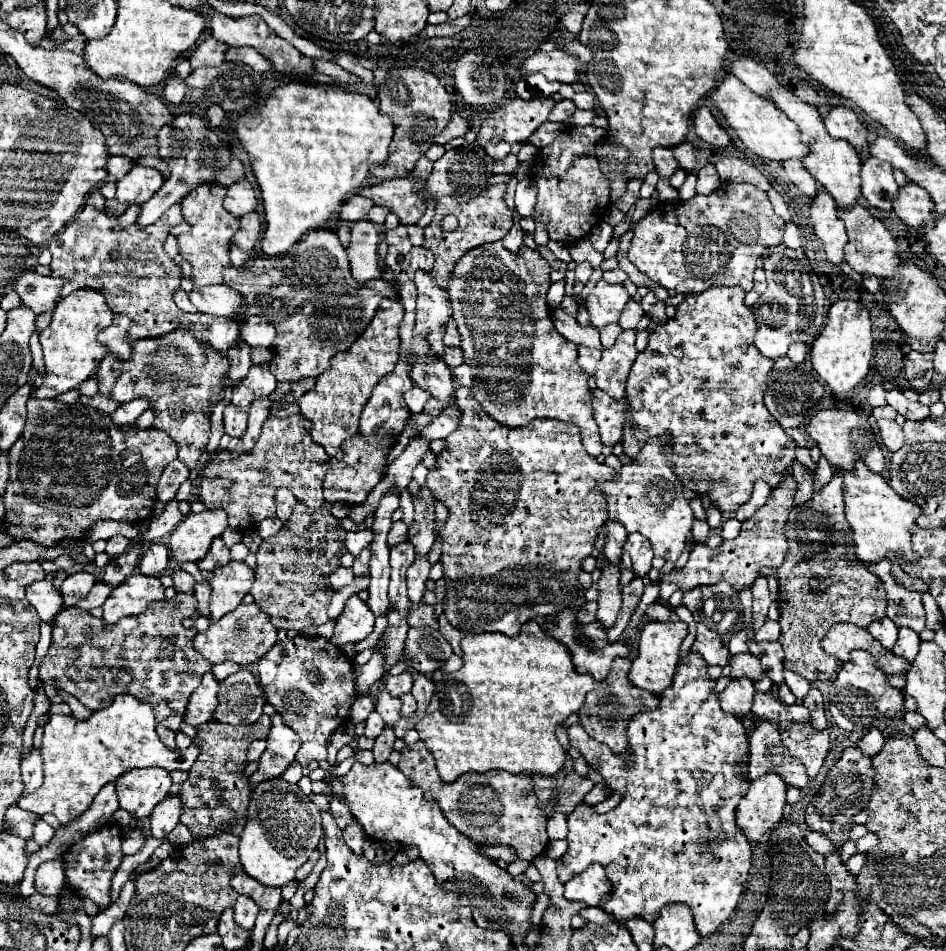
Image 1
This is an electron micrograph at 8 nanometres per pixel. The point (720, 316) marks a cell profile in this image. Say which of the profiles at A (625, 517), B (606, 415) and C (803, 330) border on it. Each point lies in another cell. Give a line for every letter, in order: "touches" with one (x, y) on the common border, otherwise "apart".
A: touches (672, 453)
B: touches (630, 410)
C: touches (755, 335)

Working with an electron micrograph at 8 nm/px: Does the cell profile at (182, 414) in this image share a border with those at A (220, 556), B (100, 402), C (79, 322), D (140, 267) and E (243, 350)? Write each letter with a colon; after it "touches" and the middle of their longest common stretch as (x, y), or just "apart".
A: apart
B: touches (108, 398)
C: touches (99, 363)
D: touches (166, 334)
E: touches (228, 370)

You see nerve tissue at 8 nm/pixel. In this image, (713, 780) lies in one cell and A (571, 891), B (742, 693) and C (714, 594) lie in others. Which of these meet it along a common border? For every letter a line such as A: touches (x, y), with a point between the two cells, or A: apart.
A: touches (605, 874)
B: touches (723, 709)
C: touches (701, 656)

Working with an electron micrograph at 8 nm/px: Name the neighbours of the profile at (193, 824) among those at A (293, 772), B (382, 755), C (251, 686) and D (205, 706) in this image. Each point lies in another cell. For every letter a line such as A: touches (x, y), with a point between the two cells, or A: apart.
A: apart
B: apart
C: touches (237, 725)
D: touches (204, 723)

